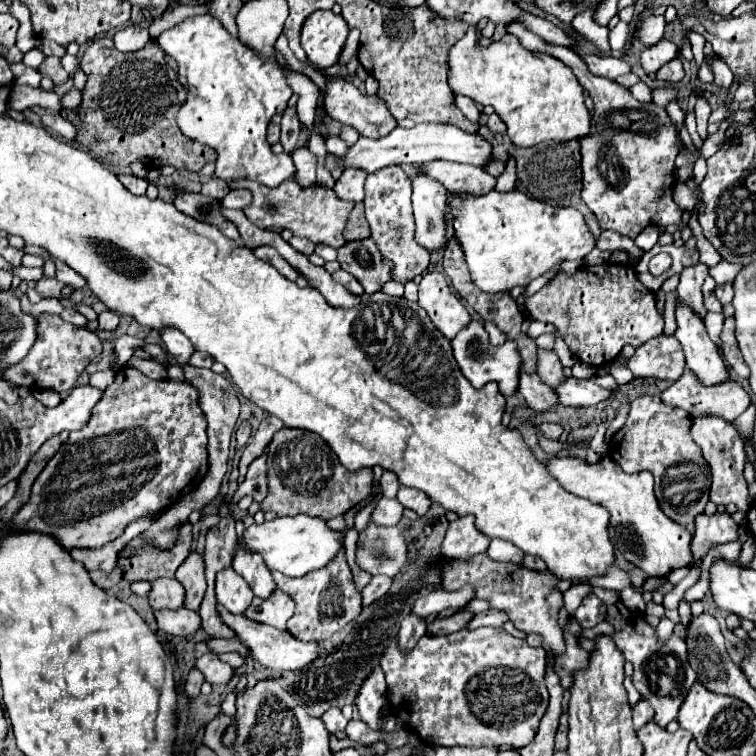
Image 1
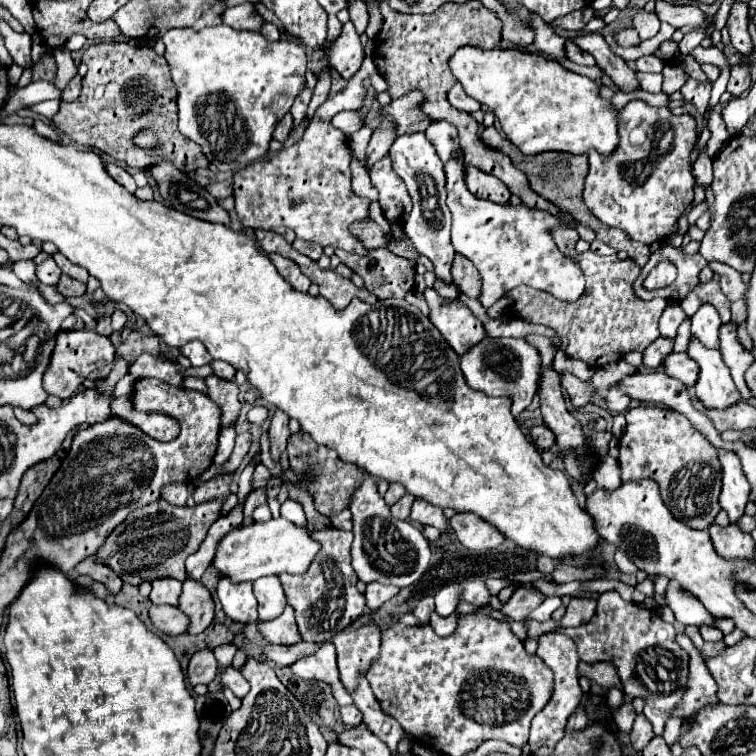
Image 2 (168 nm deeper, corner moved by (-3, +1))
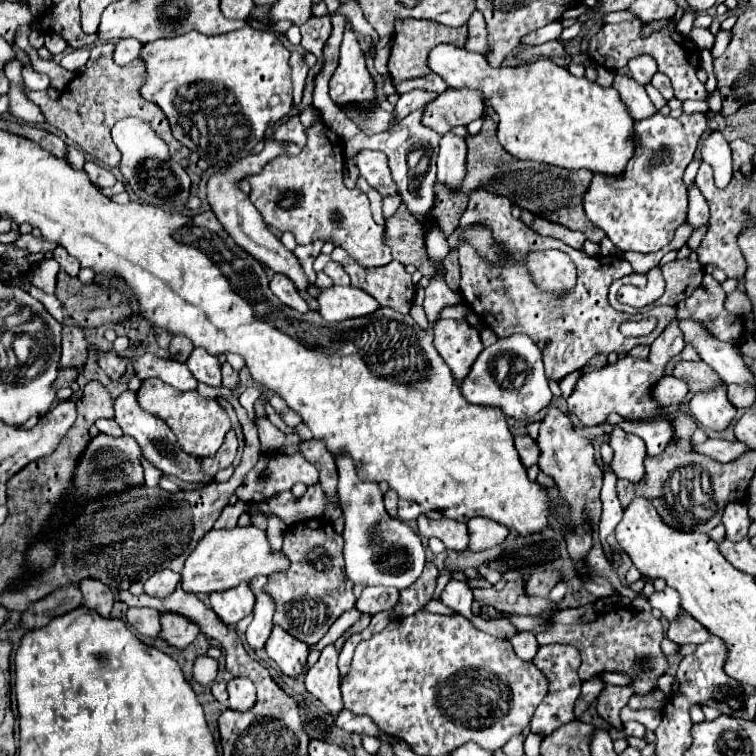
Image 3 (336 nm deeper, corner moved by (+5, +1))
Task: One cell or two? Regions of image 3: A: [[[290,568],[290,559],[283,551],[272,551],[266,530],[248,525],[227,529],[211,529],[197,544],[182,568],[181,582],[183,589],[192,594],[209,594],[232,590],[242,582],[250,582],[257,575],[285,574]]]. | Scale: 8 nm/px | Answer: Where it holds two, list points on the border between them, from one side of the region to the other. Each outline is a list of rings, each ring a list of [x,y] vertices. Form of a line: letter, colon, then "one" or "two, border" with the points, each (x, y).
A: one

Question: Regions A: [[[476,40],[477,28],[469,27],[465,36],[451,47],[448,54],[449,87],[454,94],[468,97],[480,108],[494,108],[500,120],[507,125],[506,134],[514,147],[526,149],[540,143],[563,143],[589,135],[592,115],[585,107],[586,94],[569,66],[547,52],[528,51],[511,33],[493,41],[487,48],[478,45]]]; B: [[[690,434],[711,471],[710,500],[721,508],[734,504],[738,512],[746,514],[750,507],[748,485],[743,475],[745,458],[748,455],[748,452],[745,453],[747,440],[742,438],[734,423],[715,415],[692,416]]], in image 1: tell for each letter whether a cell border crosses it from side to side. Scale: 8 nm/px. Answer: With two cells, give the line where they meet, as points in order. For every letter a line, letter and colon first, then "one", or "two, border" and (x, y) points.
A: one
B: one

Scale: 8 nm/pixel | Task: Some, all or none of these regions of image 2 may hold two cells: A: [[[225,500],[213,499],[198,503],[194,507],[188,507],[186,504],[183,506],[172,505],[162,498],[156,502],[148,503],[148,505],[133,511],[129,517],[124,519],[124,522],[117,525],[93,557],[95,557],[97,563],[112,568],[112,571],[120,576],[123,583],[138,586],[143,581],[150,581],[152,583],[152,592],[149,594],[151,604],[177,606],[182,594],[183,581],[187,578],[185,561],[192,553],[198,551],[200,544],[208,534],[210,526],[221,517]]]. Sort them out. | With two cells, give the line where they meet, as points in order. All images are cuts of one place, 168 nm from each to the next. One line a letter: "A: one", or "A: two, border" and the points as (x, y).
A: two, border (150, 581), (159, 577), (172, 577), (182, 581)

